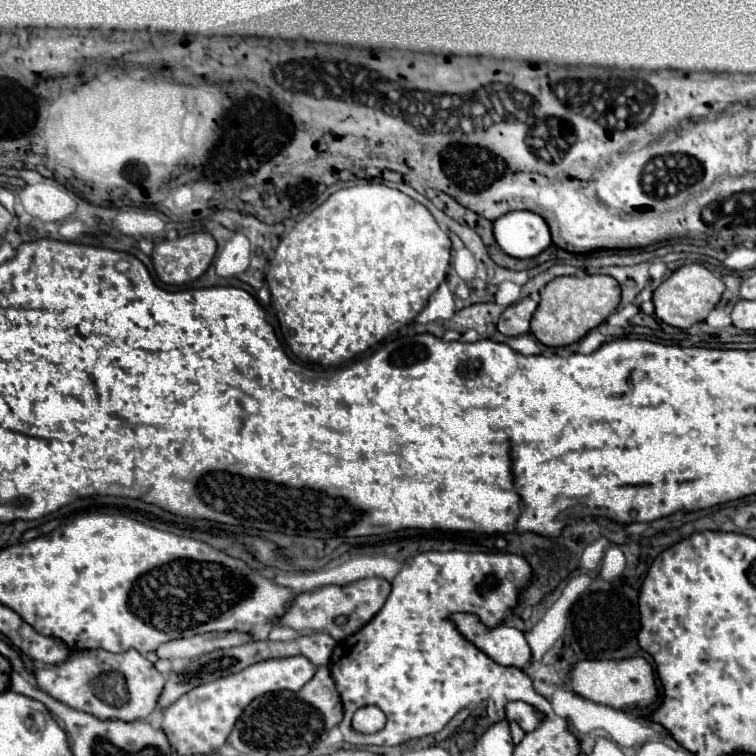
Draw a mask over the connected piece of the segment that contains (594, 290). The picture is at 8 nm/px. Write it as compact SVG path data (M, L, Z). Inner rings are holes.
M587 274L583 278L559 276L541 290L541 302L533 314L531 332L545 346L553 348L569 346L581 340L589 330L605 322L607 316L615 312L619 302L621 302L621 288L619 282L611 276L603 274Z

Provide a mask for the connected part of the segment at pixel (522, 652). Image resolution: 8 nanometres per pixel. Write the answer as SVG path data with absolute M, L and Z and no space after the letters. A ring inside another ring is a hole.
M451 614L451 622L457 626L457 630L473 644L477 646L483 654L487 654L493 662L503 664L503 666L515 666L515 668L523 668L529 660L531 660L531 648L523 636L521 630L511 628L507 624L499 624L495 628L485 626L475 614Z

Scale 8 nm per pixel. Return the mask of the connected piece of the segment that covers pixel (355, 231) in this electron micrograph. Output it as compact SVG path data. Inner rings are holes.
M365 184L337 190L327 202L295 224L275 250L267 284L275 304L281 304L277 314L291 352L305 364L325 368L355 358L401 326L413 322L429 296L445 280L449 260L451 240L425 206L395 188Z

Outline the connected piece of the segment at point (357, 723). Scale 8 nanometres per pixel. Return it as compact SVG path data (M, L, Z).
M363 706L353 714L353 728L363 734L373 734L379 732L385 726L385 714L377 706Z

